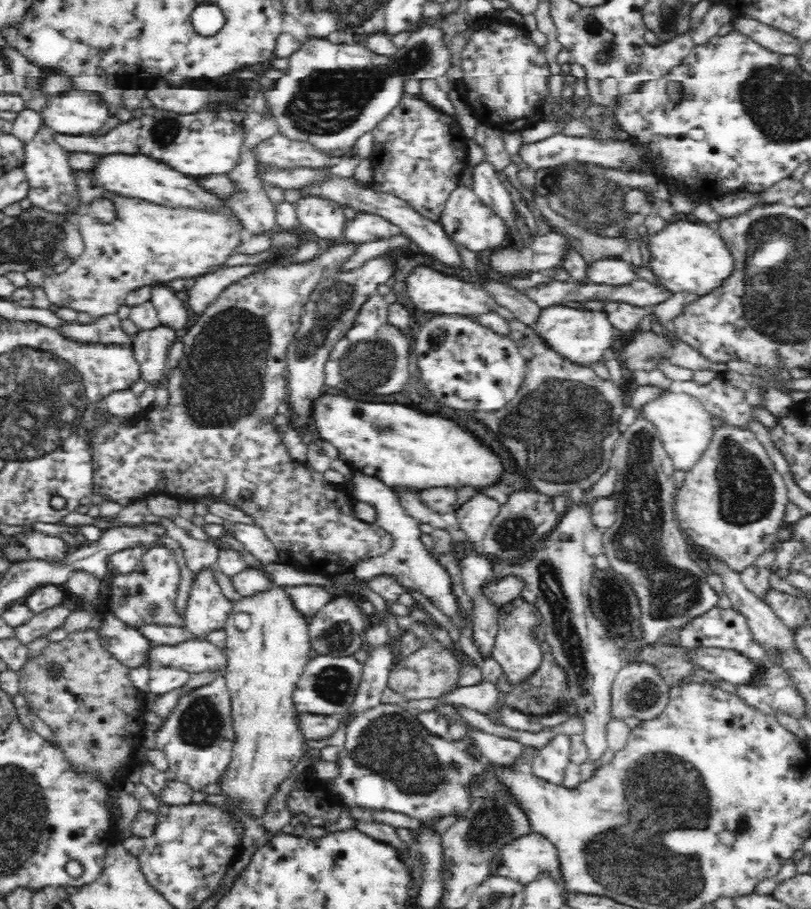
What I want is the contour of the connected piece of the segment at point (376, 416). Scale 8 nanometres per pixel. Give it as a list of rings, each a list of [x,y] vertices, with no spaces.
[[[324,388],[324,392],[320,393],[312,402],[311,402],[311,420],[314,424],[314,428],[318,430],[318,438],[322,438],[333,444],[339,454],[340,458],[347,462],[354,470],[366,471],[372,477],[380,480],[383,484],[386,484],[391,489],[394,489],[394,492],[398,492],[398,488],[401,490],[414,490],[416,488],[421,492],[426,488],[436,488],[436,486],[450,486],[451,488],[462,488],[466,484],[470,484],[477,488],[477,493],[480,488],[486,488],[486,486],[494,486],[501,480],[502,473],[504,472],[504,467],[500,458],[488,447],[486,444],[482,443],[480,439],[472,434],[468,434],[466,430],[458,428],[454,422],[442,418],[442,416],[428,416],[428,414],[420,414],[412,408],[406,408],[402,404],[386,404],[386,402],[360,402],[360,400],[352,400],[348,396],[342,396],[340,392]]]

